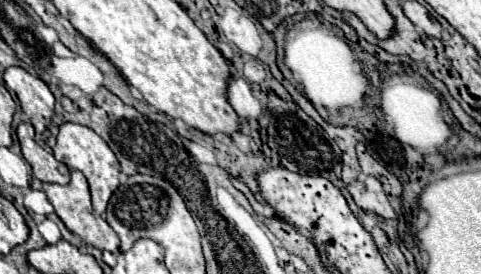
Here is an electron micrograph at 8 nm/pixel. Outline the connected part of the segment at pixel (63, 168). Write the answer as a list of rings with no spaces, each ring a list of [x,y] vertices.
[[[22,122],[16,128],[16,134],[18,134],[18,140],[20,140],[22,154],[30,162],[32,174],[38,180],[42,180],[42,182],[54,182],[54,184],[66,184],[66,182],[70,182],[70,170],[68,170],[68,166],[58,162],[52,152],[48,152],[40,144],[36,144],[32,124]]]

